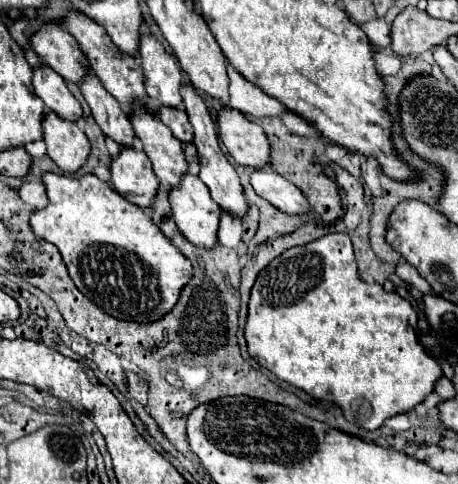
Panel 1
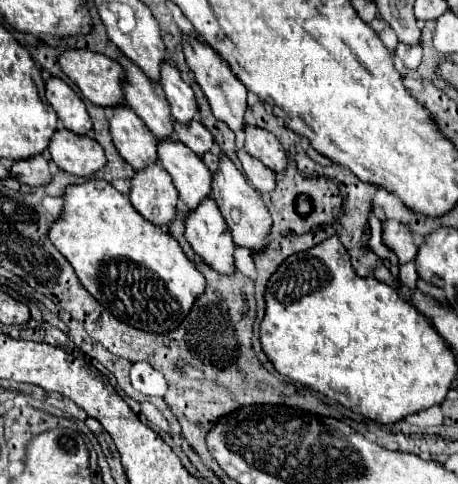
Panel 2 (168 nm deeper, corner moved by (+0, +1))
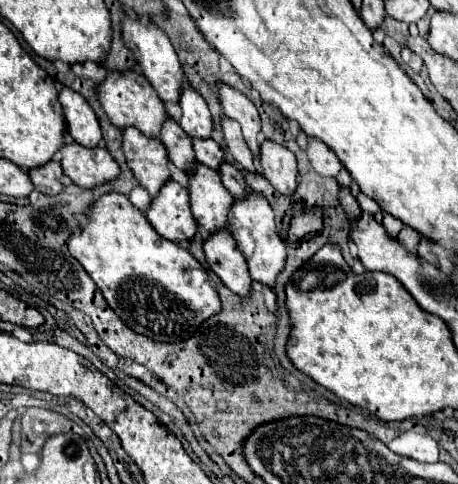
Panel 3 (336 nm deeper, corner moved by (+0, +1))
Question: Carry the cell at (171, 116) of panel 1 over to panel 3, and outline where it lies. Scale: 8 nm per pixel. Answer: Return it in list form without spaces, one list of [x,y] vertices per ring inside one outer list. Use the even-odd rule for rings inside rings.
[[[194,139],[192,143],[196,151],[196,161],[218,171],[224,163],[224,151],[218,147],[218,143],[214,139]]]

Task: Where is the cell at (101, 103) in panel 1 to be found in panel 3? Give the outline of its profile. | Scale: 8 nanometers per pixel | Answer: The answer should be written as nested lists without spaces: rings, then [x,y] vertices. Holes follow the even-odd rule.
[[[124,129],[124,155],[128,167],[132,169],[138,183],[156,197],[160,187],[170,179],[168,155],[160,139],[148,139],[144,133],[132,129]]]

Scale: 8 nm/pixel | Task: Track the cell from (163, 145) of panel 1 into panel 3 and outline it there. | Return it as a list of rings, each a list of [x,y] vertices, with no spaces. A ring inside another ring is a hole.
[[[196,165],[196,175],[188,175],[190,203],[194,219],[208,233],[216,233],[228,227],[228,211],[236,203],[230,191],[222,185],[218,171]]]

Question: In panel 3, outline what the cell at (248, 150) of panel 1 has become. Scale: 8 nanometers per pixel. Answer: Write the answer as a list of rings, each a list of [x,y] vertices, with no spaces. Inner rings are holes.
[[[266,139],[260,147],[260,163],[264,169],[264,177],[278,193],[294,195],[298,187],[298,169],[292,151]]]

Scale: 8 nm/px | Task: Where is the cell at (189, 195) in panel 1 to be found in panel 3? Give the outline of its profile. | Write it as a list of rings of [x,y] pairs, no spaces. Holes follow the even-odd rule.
[[[218,231],[204,241],[204,253],[210,269],[236,295],[248,297],[252,293],[252,279],[244,255],[238,251],[230,231]]]

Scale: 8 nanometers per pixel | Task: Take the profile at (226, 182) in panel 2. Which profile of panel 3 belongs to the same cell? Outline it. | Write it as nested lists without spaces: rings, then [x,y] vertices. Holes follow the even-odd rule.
[[[252,191],[246,199],[236,199],[236,205],[232,207],[228,221],[230,221],[228,229],[230,229],[232,237],[236,239],[238,249],[242,251],[242,255],[248,261],[252,279],[264,287],[274,289],[276,277],[286,265],[286,247],[284,247],[284,241],[276,233],[274,213],[272,213],[272,207],[268,205],[268,201],[262,195]]]

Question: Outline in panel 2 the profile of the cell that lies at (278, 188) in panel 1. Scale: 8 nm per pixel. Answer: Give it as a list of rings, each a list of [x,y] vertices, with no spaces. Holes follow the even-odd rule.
[[[238,149],[238,159],[242,161],[242,167],[244,167],[244,173],[246,173],[248,181],[260,193],[272,193],[276,189],[276,175],[274,175],[272,169],[268,169],[266,165],[252,159],[244,149]]]

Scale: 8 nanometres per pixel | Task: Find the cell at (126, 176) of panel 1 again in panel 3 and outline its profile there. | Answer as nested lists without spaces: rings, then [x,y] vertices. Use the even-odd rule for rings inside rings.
[[[168,181],[146,211],[152,227],[174,243],[192,241],[196,235],[196,219],[192,217],[188,189],[176,181]]]

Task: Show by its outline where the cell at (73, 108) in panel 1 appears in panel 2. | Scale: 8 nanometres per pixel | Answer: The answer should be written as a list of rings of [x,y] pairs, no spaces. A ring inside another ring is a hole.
[[[48,77],[46,79],[46,101],[52,105],[56,111],[60,123],[80,135],[90,133],[92,121],[86,113],[84,101],[58,77]]]

